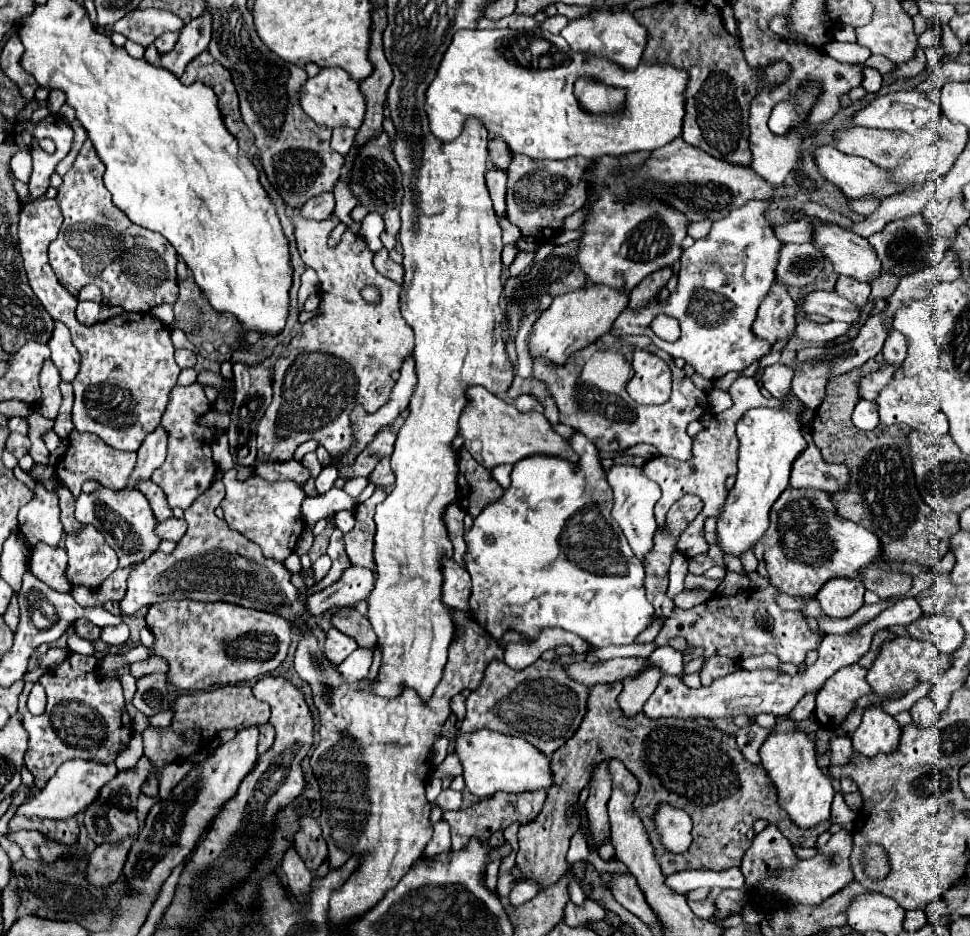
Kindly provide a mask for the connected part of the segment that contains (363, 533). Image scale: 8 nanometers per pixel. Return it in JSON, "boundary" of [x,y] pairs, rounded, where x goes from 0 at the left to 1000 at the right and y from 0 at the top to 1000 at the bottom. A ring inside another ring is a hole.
{"boundary":[[[389,520],[385,525],[385,529],[370,537],[366,544],[366,563],[354,572],[356,578],[356,587],[358,593],[362,597],[364,604],[372,604],[372,606],[386,609],[387,600],[385,595],[386,572],[387,572],[387,540],[393,537],[399,531],[399,527]]]}

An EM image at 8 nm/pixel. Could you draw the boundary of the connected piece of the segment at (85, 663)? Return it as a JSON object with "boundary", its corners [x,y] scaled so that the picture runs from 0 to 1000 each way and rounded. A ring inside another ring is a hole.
{"boundary":[[[71,698],[71,702],[63,710],[44,719],[40,723],[40,730],[46,734],[46,740],[48,740],[48,757],[44,764],[34,766],[28,760],[28,743],[34,734],[32,728],[26,730],[26,736],[20,745],[20,762],[24,768],[24,777],[30,783],[30,800],[26,807],[26,817],[36,828],[36,841],[42,843],[57,828],[59,819],[71,811],[92,811],[92,813],[102,813],[102,815],[119,813],[121,804],[135,790],[135,768],[133,768],[131,757],[129,757],[129,747],[127,747],[125,730],[121,730],[121,721],[108,721],[106,723],[100,717],[100,704],[98,702]]]}

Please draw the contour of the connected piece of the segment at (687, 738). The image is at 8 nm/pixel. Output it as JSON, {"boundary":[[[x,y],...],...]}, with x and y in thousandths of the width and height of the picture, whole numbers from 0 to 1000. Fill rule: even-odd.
{"boundary":[[[620,730],[609,734],[605,762],[599,777],[591,783],[587,794],[568,807],[566,819],[570,824],[570,841],[564,845],[562,862],[558,864],[558,871],[549,875],[549,879],[535,884],[533,928],[539,935],[537,941],[554,941],[556,950],[560,952],[574,943],[578,935],[582,935],[582,913],[591,892],[585,875],[587,864],[582,862],[587,862],[587,858],[591,858],[605,839],[611,815],[618,815],[624,809],[642,813],[642,817],[657,830],[659,845],[653,862],[667,886],[675,916],[686,935],[719,926],[735,931],[762,926],[768,909],[774,905],[778,875],[791,875],[793,879],[799,879],[818,905],[840,905],[842,894],[855,886],[855,879],[846,879],[840,886],[820,884],[811,869],[801,860],[801,843],[795,834],[791,837],[793,830],[789,822],[785,817],[774,817],[764,807],[758,796],[758,787],[745,781],[737,781],[735,787],[735,779],[725,777],[716,768],[669,768],[665,762],[663,766],[644,766],[636,753],[640,734],[640,730]],[[681,856],[708,866],[714,875],[714,903],[704,913],[688,911],[679,901],[671,871]]]}

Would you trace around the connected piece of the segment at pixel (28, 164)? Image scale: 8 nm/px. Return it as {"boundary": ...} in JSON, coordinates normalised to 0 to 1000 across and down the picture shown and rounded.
{"boundary":[[[20,160],[11,169],[11,181],[13,181],[13,187],[15,191],[24,193],[24,196],[30,196],[30,189],[33,185],[33,168],[31,162]]]}

